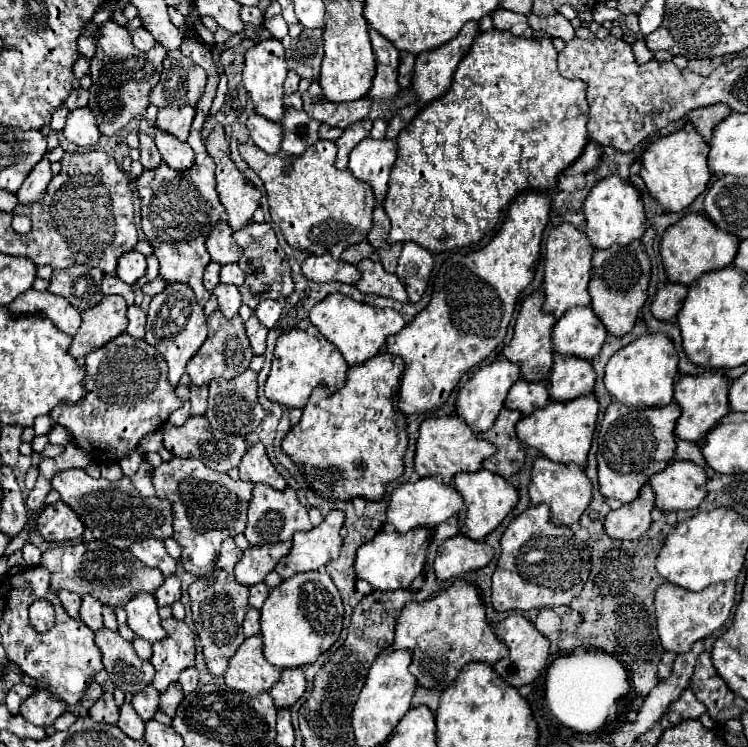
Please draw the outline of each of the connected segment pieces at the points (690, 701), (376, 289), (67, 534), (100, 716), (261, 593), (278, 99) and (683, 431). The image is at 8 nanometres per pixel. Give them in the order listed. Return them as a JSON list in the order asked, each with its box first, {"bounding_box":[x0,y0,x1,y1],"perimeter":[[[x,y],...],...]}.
[{"bounding_box":[668,688,706,726],"perimeter":[[[688,688],[682,692],[682,696],[670,704],[668,720],[672,726],[684,722],[684,720],[698,720],[706,712],[706,706],[694,696],[694,692]]]},{"bounding_box":[356,258,408,302],"perimeter":[[[370,258],[362,260],[358,264],[358,270],[362,274],[360,282],[356,284],[356,288],[364,294],[378,294],[378,296],[388,296],[400,302],[408,302],[406,290],[400,284],[396,274],[388,274],[386,270],[382,270],[380,262],[374,262]]]},{"bounding_box":[36,500,84,542],"perimeter":[[[60,500],[44,506],[44,510],[38,514],[36,528],[44,540],[54,542],[80,538],[84,532],[84,524],[80,522],[80,518],[76,518],[76,512]]]},{"bounding_box":[88,692,118,724],"perimeter":[[[104,692],[104,696],[88,710],[88,716],[96,722],[104,722],[104,724],[116,724],[118,722],[118,706],[114,702],[114,696],[110,692]]]},{"bounding_box":[250,582,270,610],"perimeter":[[[260,582],[258,586],[250,586],[250,608],[260,610],[264,600],[268,598],[268,592],[270,592],[270,588],[264,582]]]},{"bounding_box":[244,38,288,122],"perimeter":[[[270,38],[270,40],[262,40],[256,46],[252,46],[246,52],[246,60],[244,60],[244,86],[256,106],[256,112],[268,120],[280,122],[284,116],[284,80],[288,74],[288,66],[286,66],[286,58],[284,58],[284,46],[280,40]]]},{"bounding_box":[674,372,730,440],"perimeter":[[[702,372],[696,376],[680,376],[674,384],[674,400],[682,408],[676,424],[676,436],[682,440],[702,440],[730,410],[728,406],[728,378],[722,372]]]}]

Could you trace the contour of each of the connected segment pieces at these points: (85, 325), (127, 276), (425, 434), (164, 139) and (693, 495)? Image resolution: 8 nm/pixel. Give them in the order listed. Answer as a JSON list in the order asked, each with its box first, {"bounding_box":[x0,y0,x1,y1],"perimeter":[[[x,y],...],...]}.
[{"bounding_box":[70,296,128,358],"perimeter":[[[104,296],[100,306],[82,312],[82,326],[72,338],[70,356],[84,358],[86,354],[98,350],[128,326],[126,302],[122,296]]]},{"bounding_box":[116,250,146,284],"perimeter":[[[132,250],[120,258],[116,272],[122,282],[136,284],[146,274],[146,258],[140,252]]]},{"bounding_box":[416,416,496,484],"perimeter":[[[442,416],[442,418],[426,418],[420,424],[420,436],[416,442],[416,472],[420,476],[436,476],[440,474],[446,484],[452,482],[452,478],[458,472],[478,472],[482,468],[482,462],[496,452],[496,446],[492,446],[486,440],[480,440],[468,430],[468,424],[458,416]]]},{"bounding_box":[156,128,194,170],"perimeter":[[[156,128],[156,146],[162,154],[162,160],[168,162],[176,162],[176,164],[168,164],[174,170],[188,170],[194,164],[194,150],[188,146],[188,142],[180,142],[176,136],[170,136],[166,132],[160,132]]]},{"bounding_box":[650,460,706,512],"perimeter":[[[674,460],[666,470],[650,478],[650,486],[656,494],[656,506],[664,512],[692,510],[706,496],[706,472],[694,462]]]}]

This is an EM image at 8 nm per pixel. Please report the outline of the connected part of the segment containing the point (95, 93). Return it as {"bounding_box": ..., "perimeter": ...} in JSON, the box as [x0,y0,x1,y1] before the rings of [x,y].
{"bounding_box":[88,20,168,136],"perimeter":[[[108,20],[102,28],[102,38],[98,42],[98,52],[92,58],[92,80],[98,80],[90,88],[88,108],[98,120],[98,130],[102,136],[114,136],[124,130],[134,118],[138,118],[150,106],[150,92],[160,80],[162,62],[168,50],[160,42],[150,52],[140,52],[134,48],[130,34]]]}

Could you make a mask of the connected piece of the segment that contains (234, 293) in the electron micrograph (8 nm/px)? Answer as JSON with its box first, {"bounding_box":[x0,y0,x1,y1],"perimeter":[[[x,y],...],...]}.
{"bounding_box":[214,284,242,318],"perimeter":[[[218,284],[216,290],[214,290],[214,294],[218,298],[218,308],[222,310],[222,314],[226,318],[234,318],[238,314],[238,308],[242,306],[238,288],[232,286],[232,284]]]}

